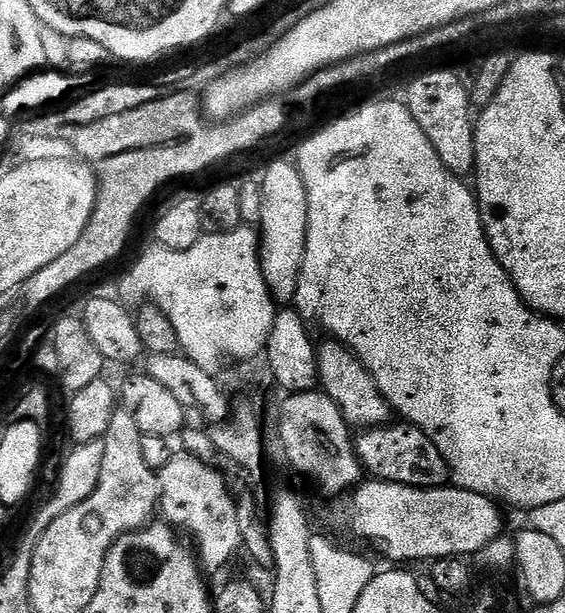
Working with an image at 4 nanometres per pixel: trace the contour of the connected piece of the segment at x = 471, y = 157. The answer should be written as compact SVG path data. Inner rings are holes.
M453 69L430 70L427 74L412 79L406 90L404 105L410 109L416 124L420 124L420 132L424 132L432 148L436 148L436 156L444 160L444 168L459 176L469 175L476 160L476 118L470 105L470 92L461 86L457 73Z

